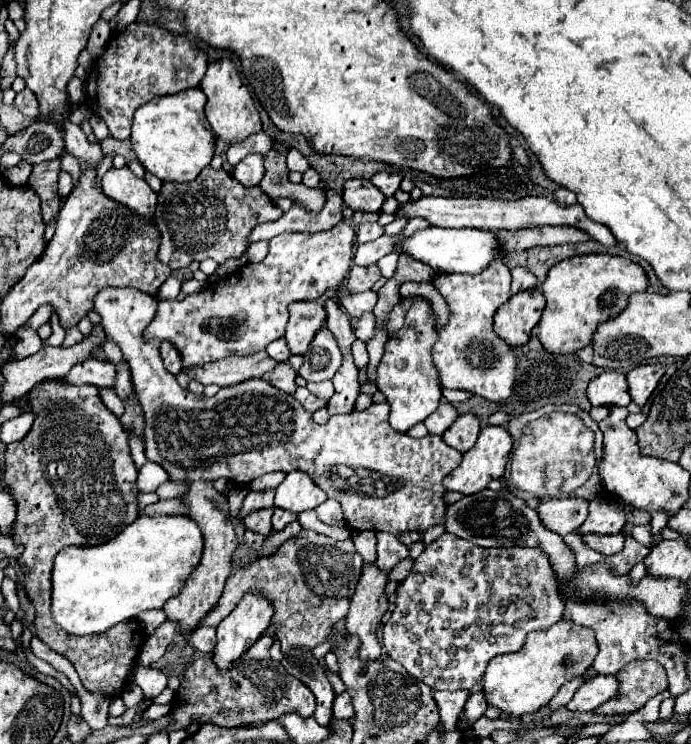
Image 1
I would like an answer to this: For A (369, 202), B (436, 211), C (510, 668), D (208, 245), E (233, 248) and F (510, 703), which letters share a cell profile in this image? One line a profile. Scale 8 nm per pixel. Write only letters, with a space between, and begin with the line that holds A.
A
B
C F
D E

